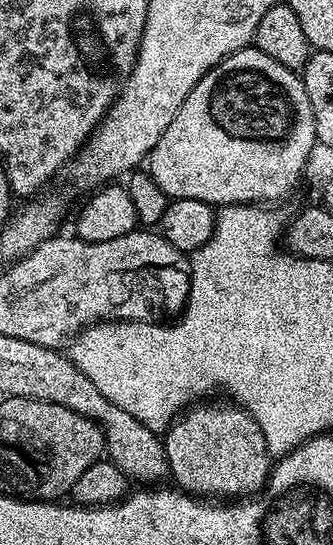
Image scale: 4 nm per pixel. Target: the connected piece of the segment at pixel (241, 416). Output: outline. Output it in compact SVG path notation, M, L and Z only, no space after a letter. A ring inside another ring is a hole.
M207 400L202 404L192 405L190 408L184 410L182 415L176 418L167 431L165 431L163 447L167 453L167 468L170 481L175 481L172 483L178 489L182 490L184 494L194 494L204 500L242 500L248 496L254 496L266 487L267 478L271 474L271 467L273 465L273 455L271 455L269 448L265 444L265 432L261 432L257 420L253 420L253 416L249 416L249 412L243 409L242 406L230 400L222 400L223 402L211 401L215 400Z

